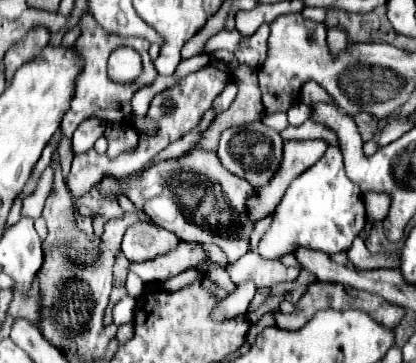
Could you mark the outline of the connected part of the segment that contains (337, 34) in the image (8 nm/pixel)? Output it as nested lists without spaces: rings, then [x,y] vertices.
[[[339,26],[329,28],[327,30],[327,43],[332,54],[339,54],[348,46],[347,34]]]

